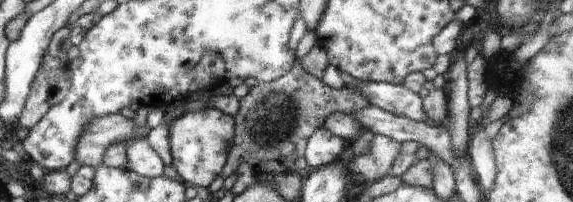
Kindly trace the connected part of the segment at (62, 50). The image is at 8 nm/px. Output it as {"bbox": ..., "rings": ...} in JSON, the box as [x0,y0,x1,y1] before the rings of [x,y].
{"bbox":[17,27,72,130],"rings":[[[63,27],[52,36],[47,52],[44,54],[41,68],[33,79],[29,96],[17,122],[17,128],[23,127],[31,130],[53,105],[59,104],[65,98],[67,91],[70,89],[72,74],[69,64],[71,60],[67,57],[67,51],[72,46],[69,40],[70,32],[69,27]]]}

